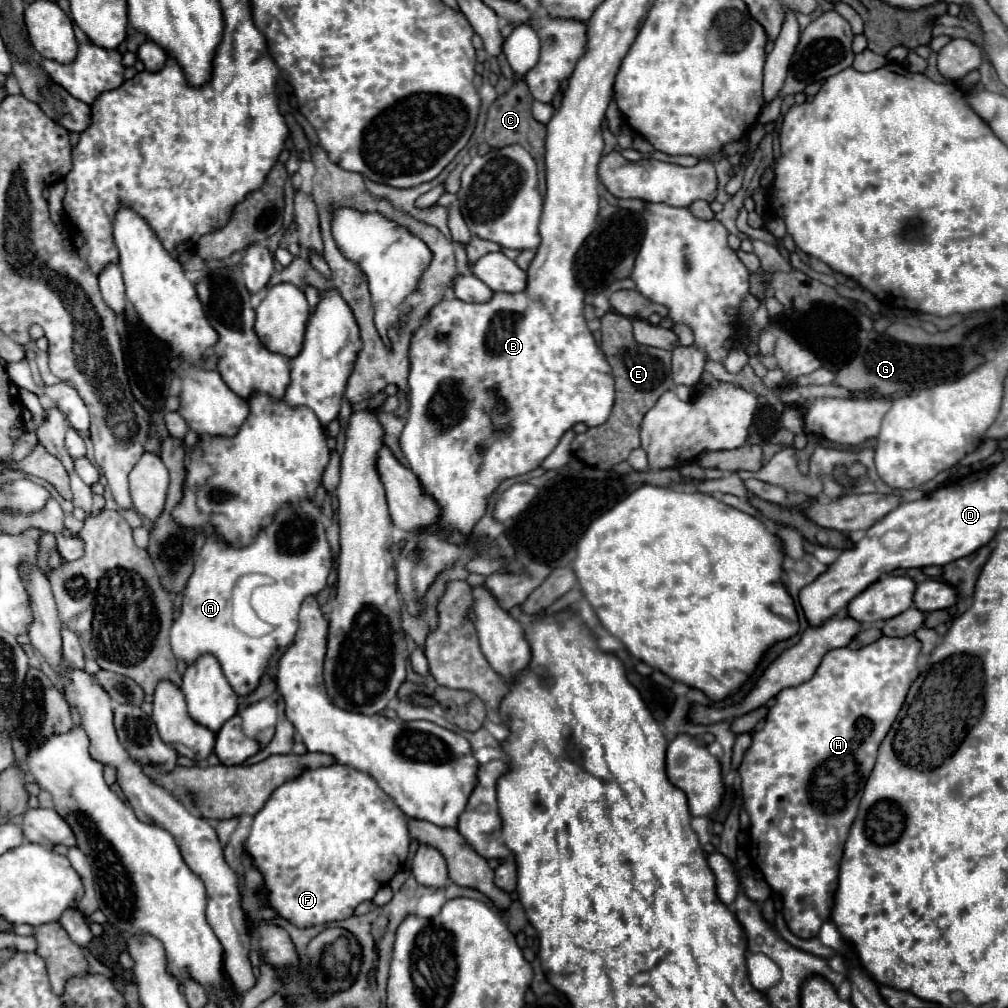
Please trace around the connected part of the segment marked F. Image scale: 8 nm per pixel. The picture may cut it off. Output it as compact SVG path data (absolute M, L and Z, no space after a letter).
M341 763L307 769L277 787L265 807L255 815L245 841L247 853L265 877L269 907L297 927L323 925L351 917L359 903L371 901L375 893L401 871L409 857L409 847L411 839L405 813L381 791L369 773Z

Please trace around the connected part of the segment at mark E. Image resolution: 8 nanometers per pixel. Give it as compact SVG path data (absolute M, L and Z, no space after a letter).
M609 311L607 315L601 317L601 333L603 333L601 349L615 375L615 389L617 389L615 407L607 423L577 435L571 441L571 451L585 465L609 471L617 463L625 461L633 449L639 447L639 427L643 415L653 407L653 403L657 403L657 399L665 391L671 389L673 381L671 381L671 351L639 345L633 339L629 317Z

